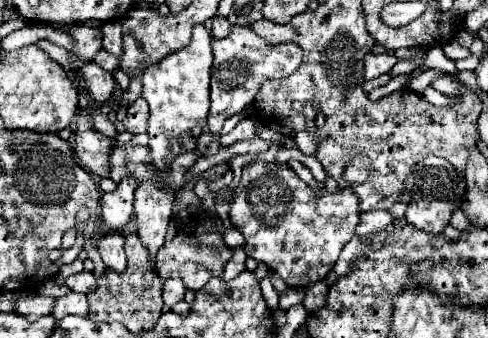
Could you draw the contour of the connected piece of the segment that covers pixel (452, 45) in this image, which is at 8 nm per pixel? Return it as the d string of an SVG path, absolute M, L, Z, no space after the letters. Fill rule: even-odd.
M449 41L449 45L443 45L441 47L445 57L449 57L451 61L457 61L457 59L463 59L463 57L469 57L469 49L461 47L457 41Z

